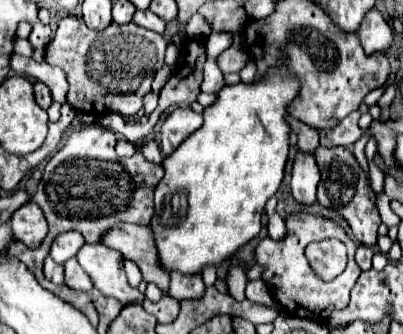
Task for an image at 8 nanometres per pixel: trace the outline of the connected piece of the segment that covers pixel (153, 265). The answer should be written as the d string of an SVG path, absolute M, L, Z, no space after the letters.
M129 223L123 227L113 227L107 235L103 235L103 243L111 249L121 251L125 259L131 259L141 269L147 283L155 283L161 291L169 289L171 273L159 263L151 227L139 227Z

